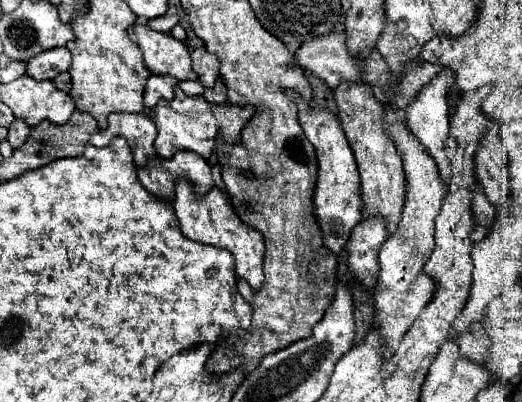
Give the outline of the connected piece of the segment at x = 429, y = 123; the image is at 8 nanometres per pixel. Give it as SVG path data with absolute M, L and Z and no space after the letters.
M444 68L442 74L438 74L438 78L434 78L428 86L424 86L422 92L418 92L418 98L406 108L406 124L408 124L408 128L412 128L414 136L428 148L430 156L438 164L438 170L440 170L444 182L450 182L450 176L452 176L450 160L448 160L448 156L444 152L444 144L448 140L448 100L446 100L446 94L452 88L454 88L454 72Z

